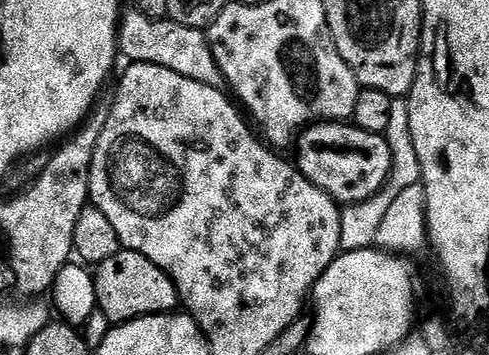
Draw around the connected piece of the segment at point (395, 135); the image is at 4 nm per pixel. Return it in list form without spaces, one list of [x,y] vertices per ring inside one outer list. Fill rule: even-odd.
[[[394,99],[391,103],[391,123],[384,134],[387,143],[391,147],[393,166],[389,172],[387,183],[371,199],[363,203],[346,205],[341,211],[339,223],[339,239],[344,252],[359,251],[360,249],[372,249],[376,243],[376,235],[391,203],[395,202],[407,187],[421,184],[421,168],[419,167],[419,155],[415,155],[415,139],[411,139],[411,119],[409,118],[409,103],[405,99]]]

